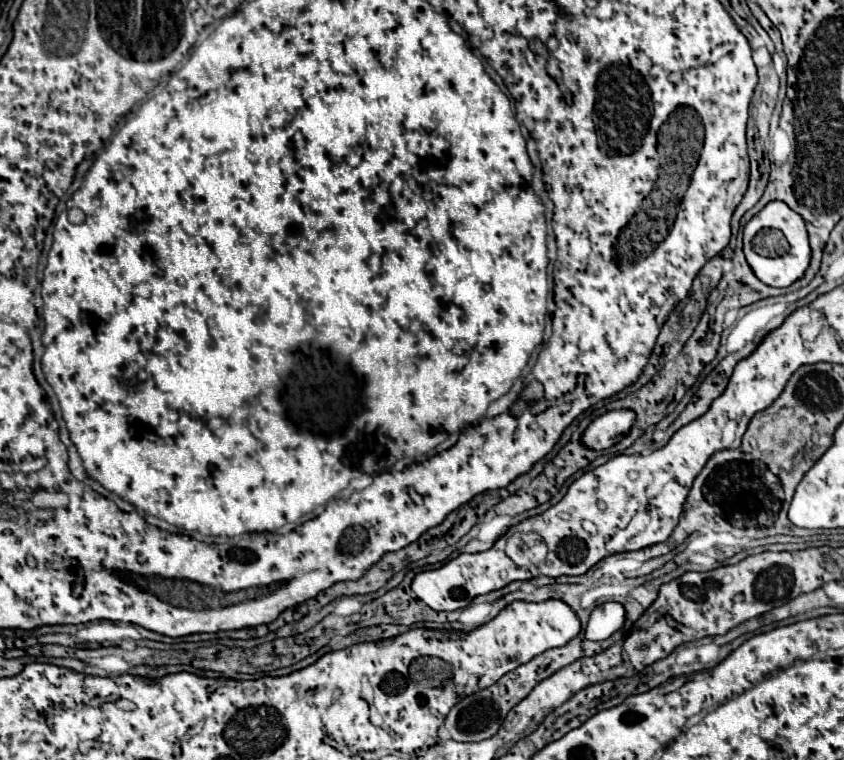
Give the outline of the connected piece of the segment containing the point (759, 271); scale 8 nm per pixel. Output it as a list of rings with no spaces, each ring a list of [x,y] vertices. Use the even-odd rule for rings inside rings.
[[[771,200],[761,212],[757,212],[743,228],[743,252],[747,258],[747,264],[751,266],[753,274],[767,286],[789,286],[795,280],[803,276],[803,272],[809,266],[811,260],[811,248],[807,242],[807,228],[803,218],[795,214],[785,202]],[[771,230],[777,230],[783,234],[775,236],[769,234]],[[767,238],[767,240],[765,240]]]

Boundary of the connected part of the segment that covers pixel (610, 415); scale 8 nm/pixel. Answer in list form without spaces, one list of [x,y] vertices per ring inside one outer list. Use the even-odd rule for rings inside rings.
[[[611,410],[595,418],[581,436],[581,444],[589,450],[605,450],[617,444],[631,428],[635,414],[631,410]]]

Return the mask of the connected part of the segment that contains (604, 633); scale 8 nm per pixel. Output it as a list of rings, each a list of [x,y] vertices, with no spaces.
[[[607,602],[597,606],[591,612],[589,624],[585,628],[585,636],[589,640],[605,640],[609,638],[615,630],[619,630],[625,622],[625,610],[617,602]]]

